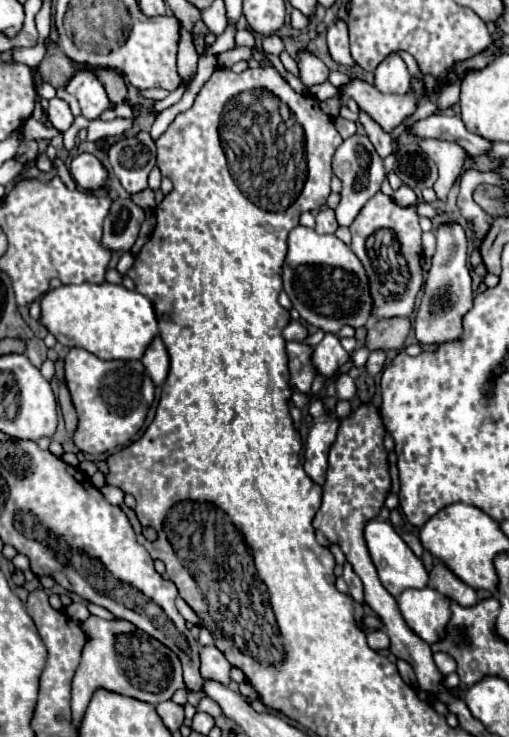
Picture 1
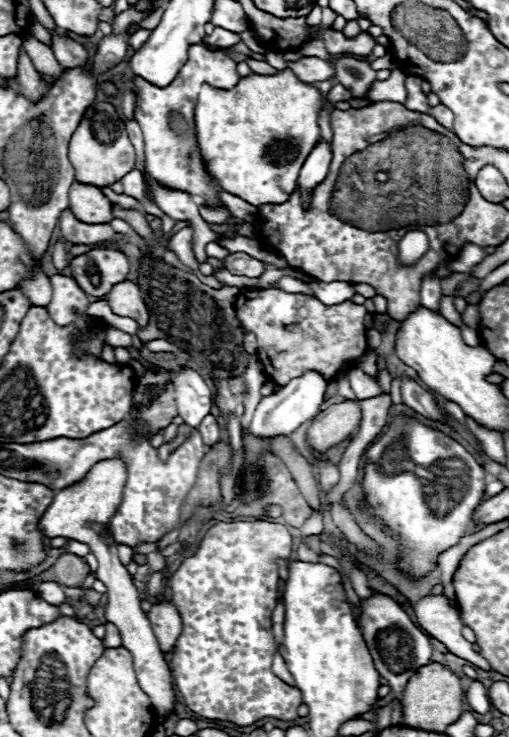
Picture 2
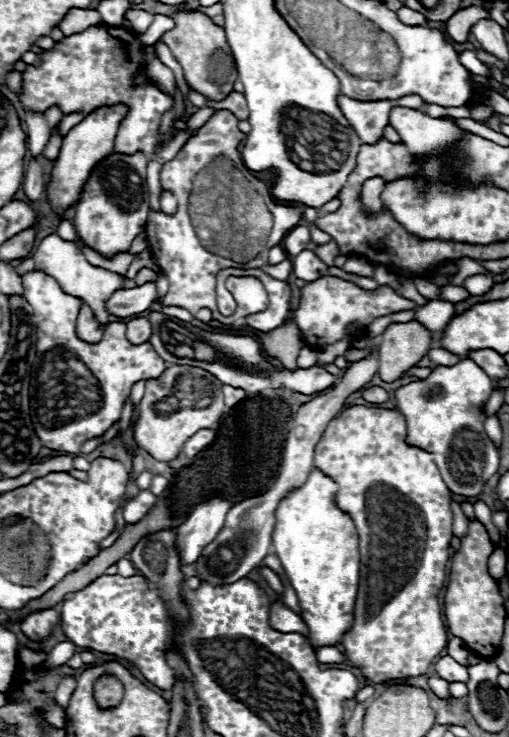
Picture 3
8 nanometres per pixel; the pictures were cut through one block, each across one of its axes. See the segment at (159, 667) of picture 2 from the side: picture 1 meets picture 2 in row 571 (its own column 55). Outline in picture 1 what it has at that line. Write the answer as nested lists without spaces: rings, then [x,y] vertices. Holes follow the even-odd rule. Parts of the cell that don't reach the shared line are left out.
[[[52,98],[52,100],[50,100],[50,106],[48,106],[48,118],[50,118],[52,126],[58,128],[60,132],[68,130],[70,124],[72,124],[72,120],[74,120],[74,116],[72,116],[68,104],[66,104],[62,98]]]

